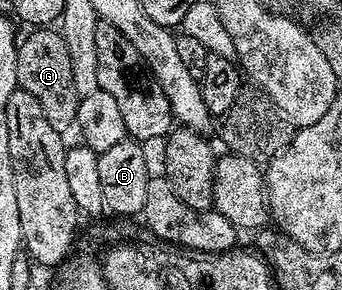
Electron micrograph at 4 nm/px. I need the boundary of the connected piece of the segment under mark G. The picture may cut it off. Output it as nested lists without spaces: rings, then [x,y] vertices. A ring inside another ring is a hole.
[[[33,29],[26,39],[20,40],[17,49],[17,85],[20,90],[31,93],[43,109],[43,117],[51,129],[65,133],[77,122],[79,96],[75,89],[75,77],[71,77],[71,53],[63,41],[60,30]]]

